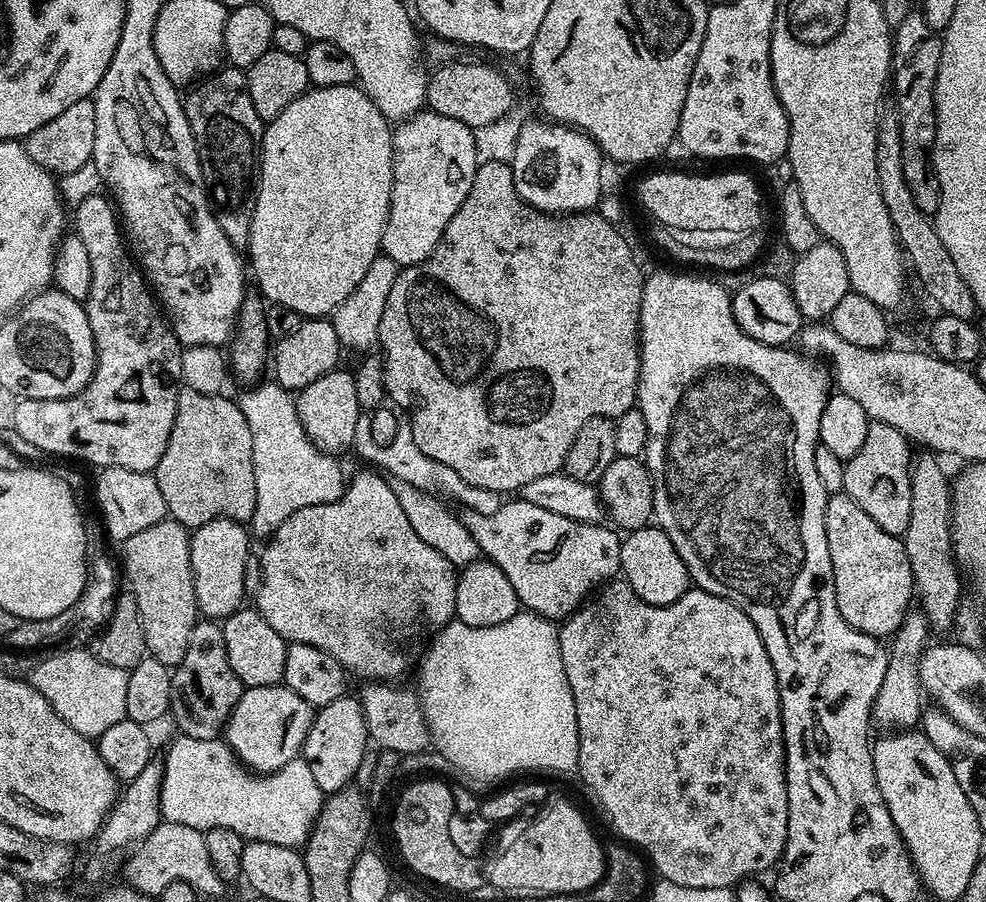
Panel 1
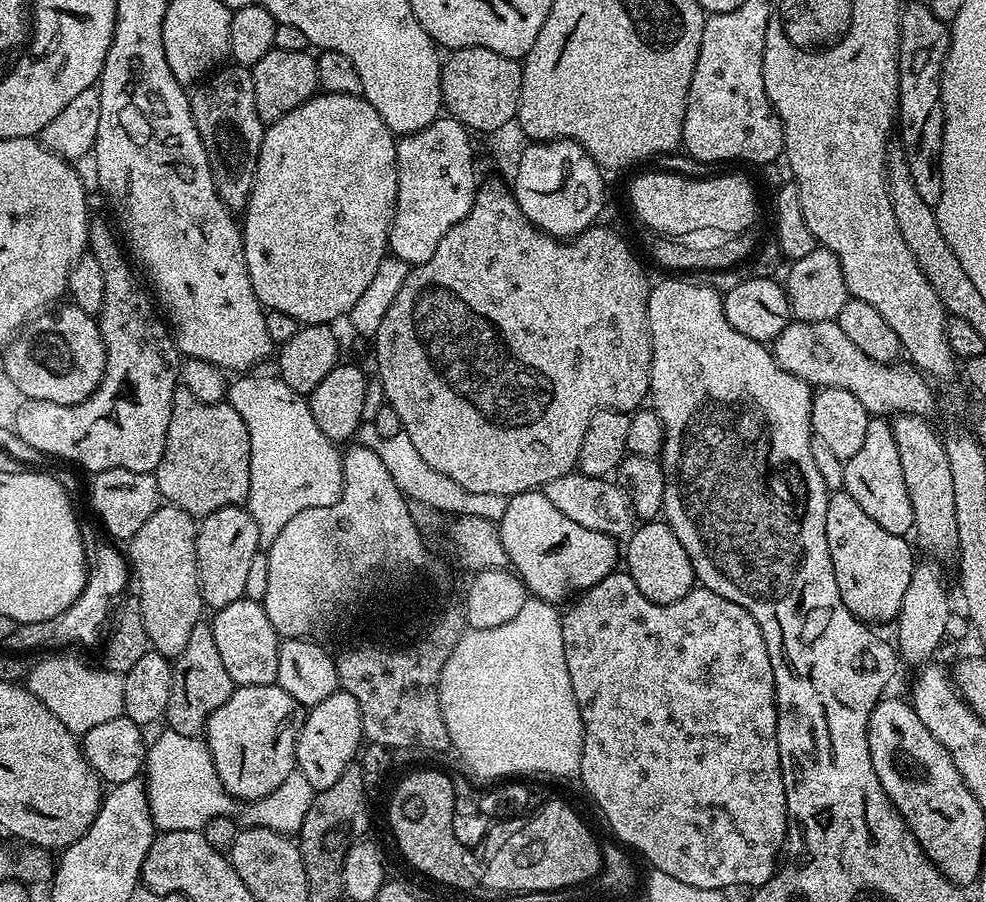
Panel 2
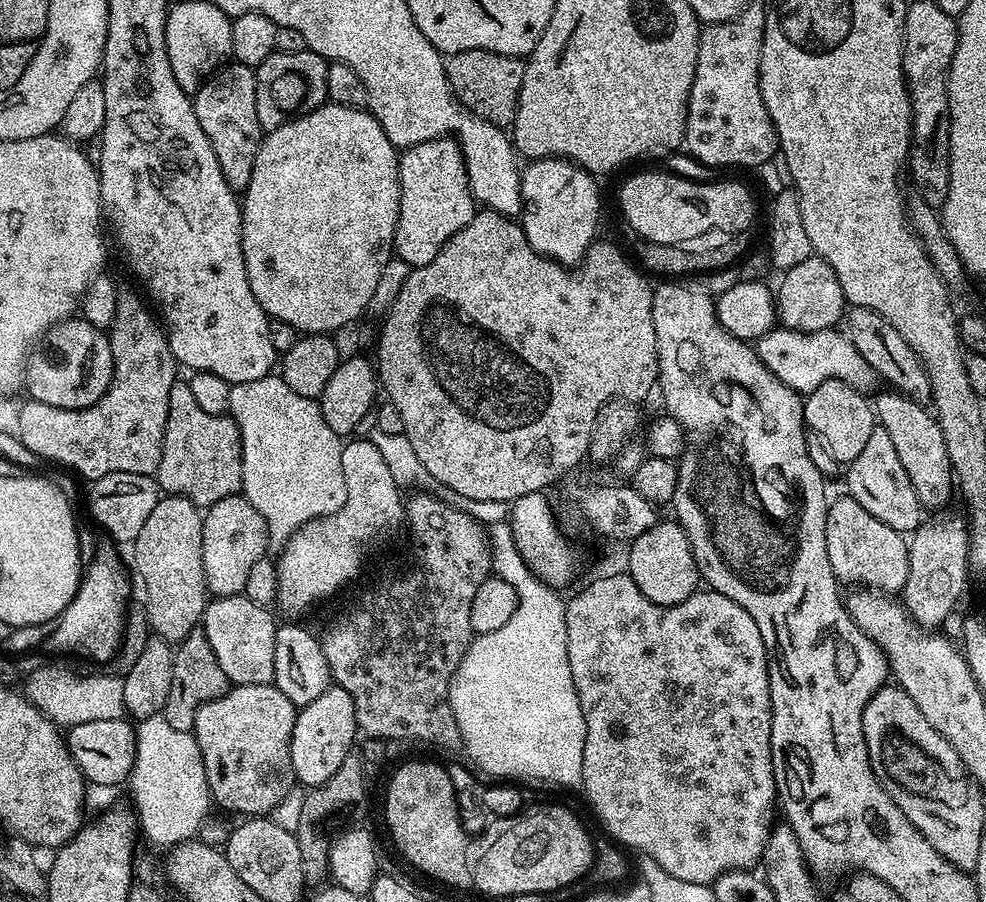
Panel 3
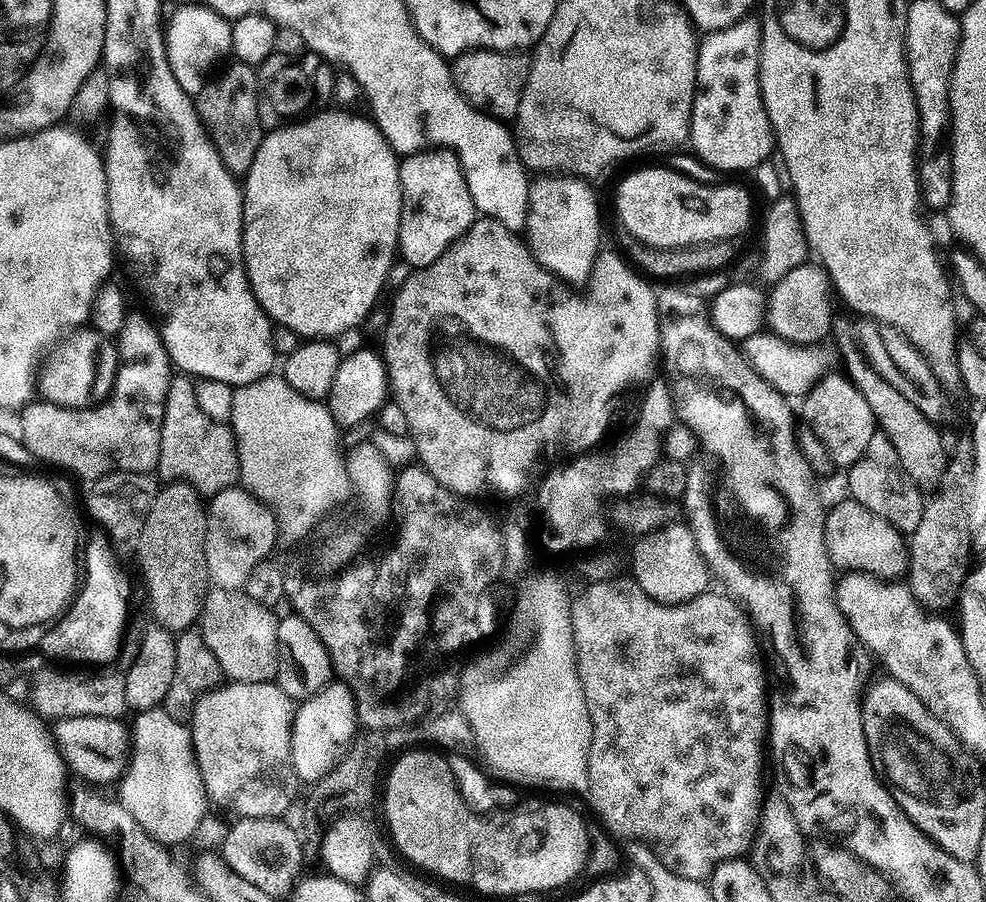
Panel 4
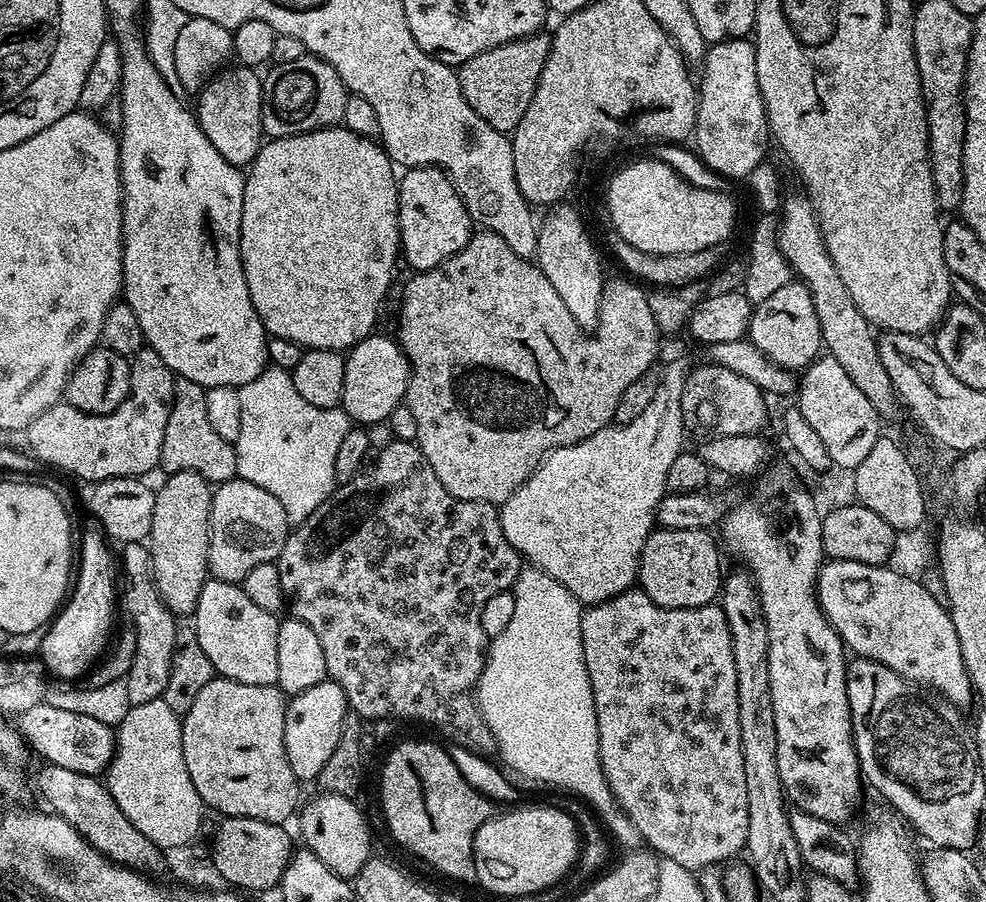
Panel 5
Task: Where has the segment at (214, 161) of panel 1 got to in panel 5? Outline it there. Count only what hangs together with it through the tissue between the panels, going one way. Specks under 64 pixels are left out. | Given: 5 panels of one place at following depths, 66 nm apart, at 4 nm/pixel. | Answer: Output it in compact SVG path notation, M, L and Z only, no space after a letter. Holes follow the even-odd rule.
M243 66L225 67L216 73L195 97L194 115L200 129L210 138L214 150L237 166L251 165L260 152L264 123L262 122L262 94L264 85L257 69Z

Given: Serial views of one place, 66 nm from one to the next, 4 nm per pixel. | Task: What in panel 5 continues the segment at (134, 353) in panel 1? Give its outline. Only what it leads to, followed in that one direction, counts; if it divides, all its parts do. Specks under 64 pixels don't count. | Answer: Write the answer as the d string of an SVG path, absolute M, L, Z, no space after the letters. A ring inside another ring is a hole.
M150 347L141 348L131 357L130 363L130 394L118 410L105 416L95 416L61 402L29 422L26 435L32 448L28 448L41 465L53 464L87 482L109 480L115 476L144 478L147 472L160 468L162 438L170 418L176 380L170 366L166 366L166 362L162 362Z

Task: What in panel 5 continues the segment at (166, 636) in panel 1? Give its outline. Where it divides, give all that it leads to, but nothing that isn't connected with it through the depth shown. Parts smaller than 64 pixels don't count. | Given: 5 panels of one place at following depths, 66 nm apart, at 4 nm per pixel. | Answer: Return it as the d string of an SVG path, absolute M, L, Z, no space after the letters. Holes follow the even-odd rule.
M182 470L171 473L161 488L155 489L154 522L146 541L150 575L160 600L177 617L191 617L198 594L210 579L208 571L208 523L212 517L213 485L202 474Z

